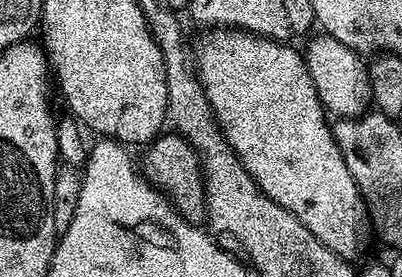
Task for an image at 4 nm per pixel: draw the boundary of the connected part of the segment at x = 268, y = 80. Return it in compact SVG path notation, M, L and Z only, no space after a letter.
M216 28L205 34L208 35L201 40L200 47L194 50L196 77L221 132L232 145L232 151L240 157L240 163L248 175L267 198L298 216L298 220L302 220L302 224L306 224L306 228L310 228L310 232L314 232L326 248L338 256L356 260L367 248L368 237L373 237L374 227L368 217L364 198L331 134L329 119L320 105L314 82L310 80L303 53L292 46L284 46L288 44L283 41L253 36L235 28Z

